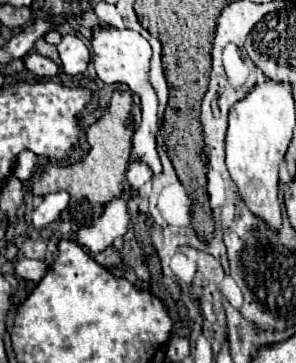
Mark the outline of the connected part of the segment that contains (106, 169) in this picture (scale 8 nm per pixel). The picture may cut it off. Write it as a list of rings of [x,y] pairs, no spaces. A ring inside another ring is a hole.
[[[113,91],[109,109],[101,119],[91,123],[85,131],[89,151],[85,157],[73,165],[57,165],[57,163],[45,163],[39,165],[31,177],[31,187],[33,193],[53,193],[59,189],[65,189],[71,195],[69,201],[69,223],[73,229],[87,227],[91,225],[91,219],[95,219],[103,205],[123,191],[123,181],[125,181],[125,169],[129,161],[129,149],[131,149],[131,137],[137,129],[135,113],[133,113],[133,97],[129,91]]]

